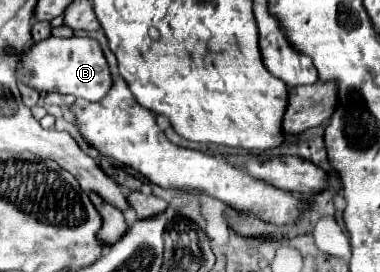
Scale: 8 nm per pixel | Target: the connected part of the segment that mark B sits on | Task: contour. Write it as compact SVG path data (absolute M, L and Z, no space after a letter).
M48 37L26 49L20 55L22 83L40 91L58 91L62 95L74 95L88 101L102 101L112 89L112 73L108 69L102 47L92 37Z

